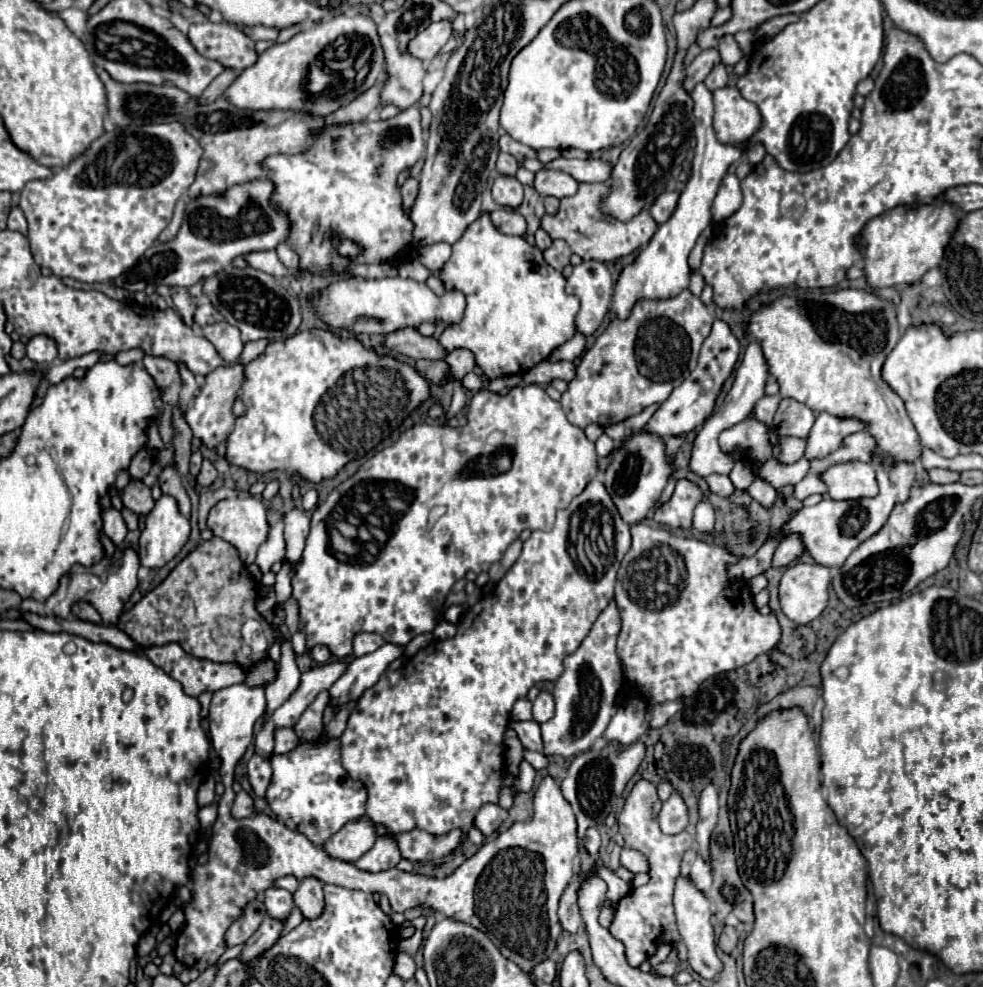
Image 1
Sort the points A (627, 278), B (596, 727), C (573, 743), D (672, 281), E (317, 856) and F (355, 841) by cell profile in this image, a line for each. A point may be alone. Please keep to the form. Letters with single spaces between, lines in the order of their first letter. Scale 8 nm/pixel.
A D
B C
E
F

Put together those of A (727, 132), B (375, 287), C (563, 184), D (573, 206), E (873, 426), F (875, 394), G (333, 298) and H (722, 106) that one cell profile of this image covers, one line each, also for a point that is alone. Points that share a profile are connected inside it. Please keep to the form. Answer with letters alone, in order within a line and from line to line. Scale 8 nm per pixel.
A H
B G
C
D
E F

